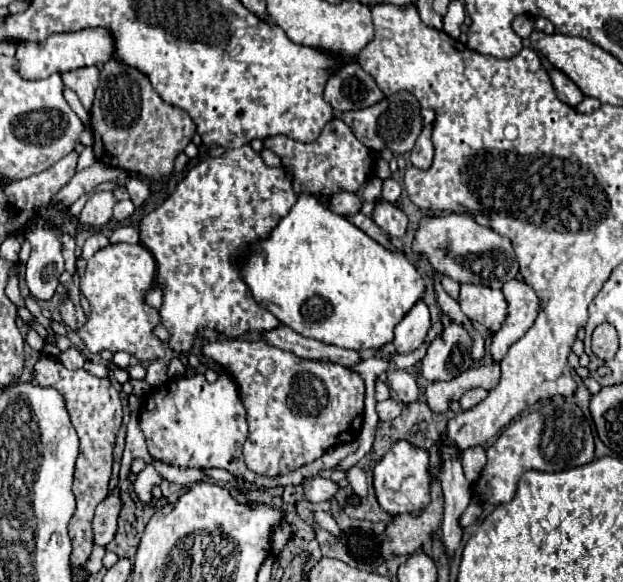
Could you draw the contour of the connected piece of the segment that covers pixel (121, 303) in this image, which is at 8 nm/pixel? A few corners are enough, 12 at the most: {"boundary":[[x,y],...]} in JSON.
{"boundary":[[140,243],[88,259],[80,291],[92,353],[164,357],[142,301],[156,261]]}

